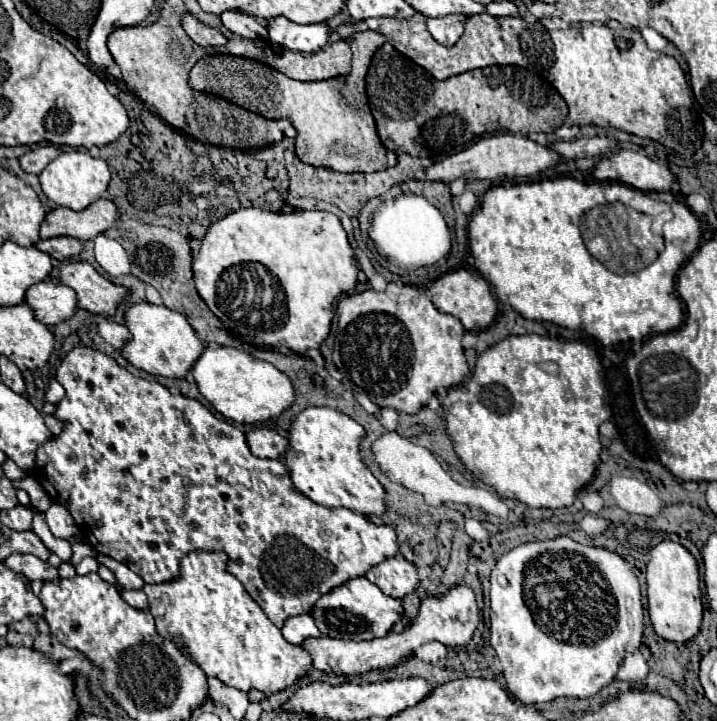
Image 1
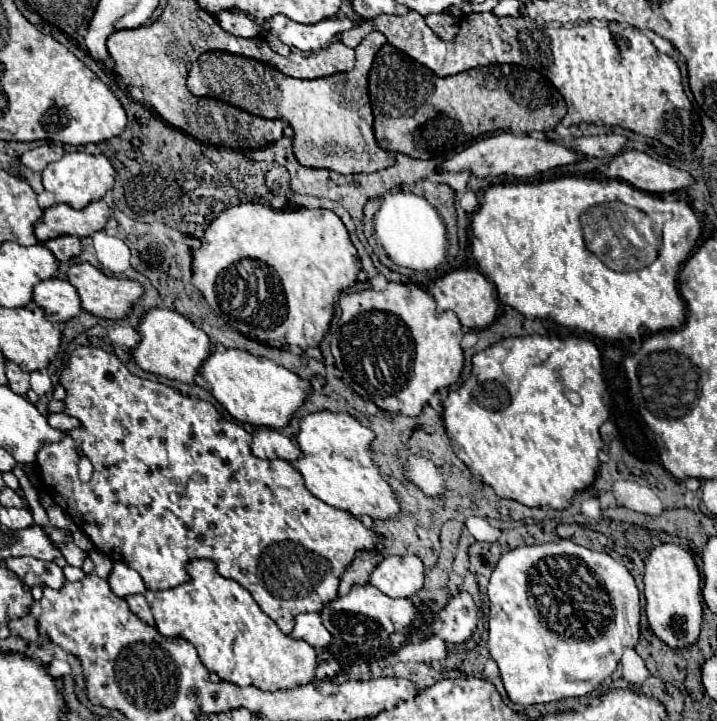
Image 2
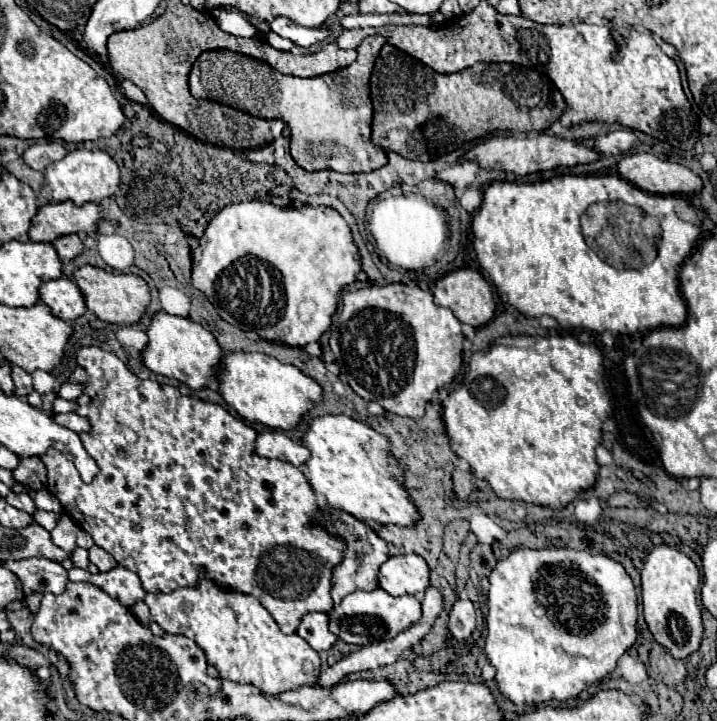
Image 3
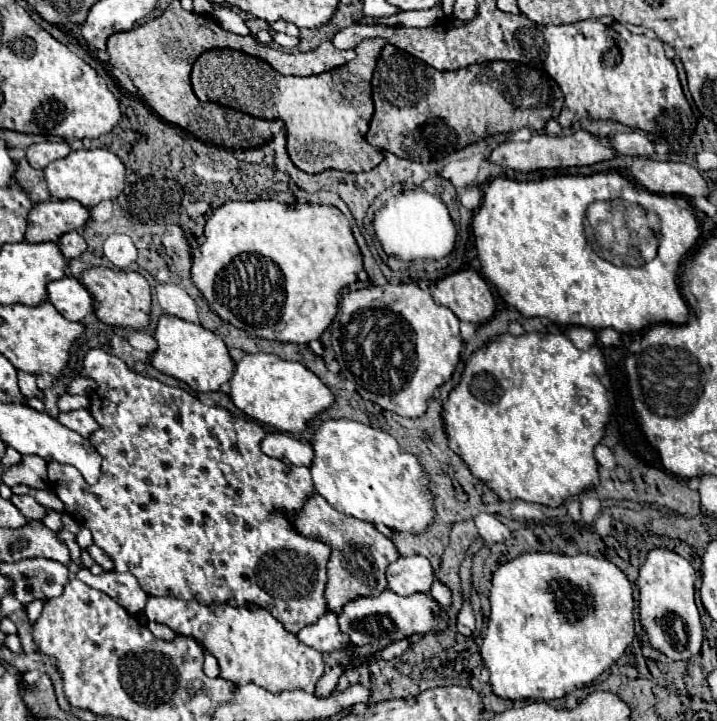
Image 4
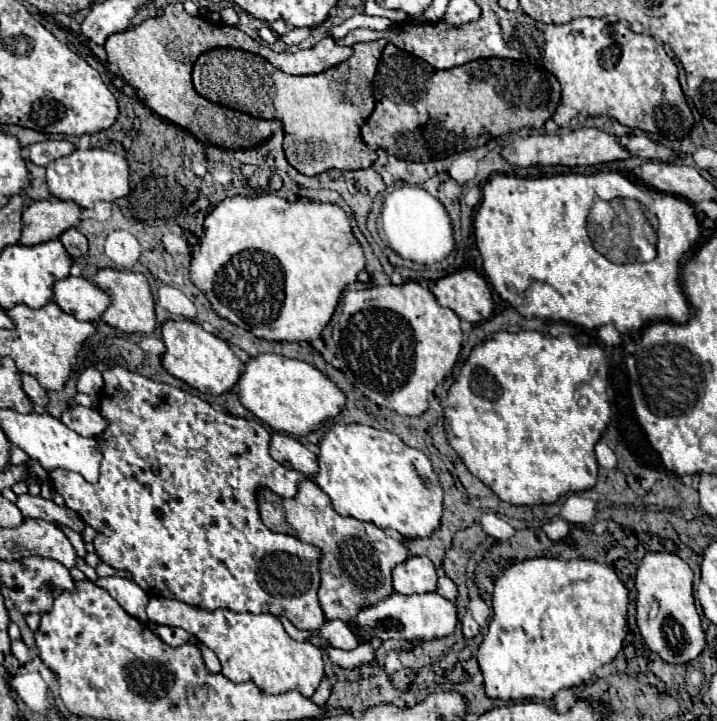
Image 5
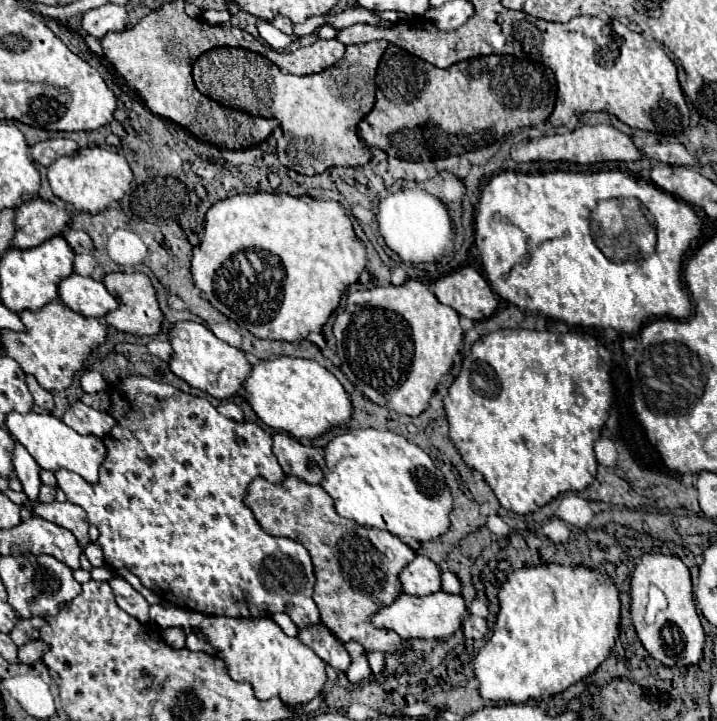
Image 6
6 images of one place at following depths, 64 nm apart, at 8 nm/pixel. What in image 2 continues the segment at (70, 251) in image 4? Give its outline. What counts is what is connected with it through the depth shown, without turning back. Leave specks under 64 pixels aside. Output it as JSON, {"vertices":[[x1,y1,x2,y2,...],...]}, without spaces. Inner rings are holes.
{"vertices":[[58,236,54,240,48,240,46,246,52,250,52,254,60,262,68,262,70,258,74,258,82,252,82,244,80,244,78,236]]}

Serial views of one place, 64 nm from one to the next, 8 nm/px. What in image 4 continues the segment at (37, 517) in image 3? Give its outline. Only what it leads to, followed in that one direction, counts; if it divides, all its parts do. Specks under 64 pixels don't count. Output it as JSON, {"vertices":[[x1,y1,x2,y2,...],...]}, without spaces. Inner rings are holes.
{"vertices":[[49,510,47,515,43,518,42,522,44,522,48,528,54,531,59,531,63,527,61,514,54,510]]}

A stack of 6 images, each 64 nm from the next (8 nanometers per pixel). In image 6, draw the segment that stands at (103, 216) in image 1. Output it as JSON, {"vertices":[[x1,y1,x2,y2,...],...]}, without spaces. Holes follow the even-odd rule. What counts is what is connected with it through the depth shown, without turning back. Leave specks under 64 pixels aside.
{"vertices":[[34,198,16,208,14,214,16,234,12,240,12,248,20,250,34,248,46,242,48,238,56,236,68,224,70,224,70,214,66,210,60,210,52,202]]}

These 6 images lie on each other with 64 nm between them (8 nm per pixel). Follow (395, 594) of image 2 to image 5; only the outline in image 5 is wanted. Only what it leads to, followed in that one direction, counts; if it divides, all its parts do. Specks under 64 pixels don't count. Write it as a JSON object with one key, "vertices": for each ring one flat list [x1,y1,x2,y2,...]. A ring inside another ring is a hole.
{"vertices":[[412,556,392,572,394,590,400,594,426,594,436,590,436,568,426,556]]}

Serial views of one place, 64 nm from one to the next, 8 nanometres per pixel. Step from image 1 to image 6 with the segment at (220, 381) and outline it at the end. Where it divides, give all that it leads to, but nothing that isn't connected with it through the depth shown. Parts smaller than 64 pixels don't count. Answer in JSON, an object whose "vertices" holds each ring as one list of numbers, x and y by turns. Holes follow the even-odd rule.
{"vertices":[[288,356,266,360,252,368,244,388,250,394,252,410,264,424,286,430,296,438,318,438,330,428,348,428,352,420,352,402,344,386,316,360]]}

